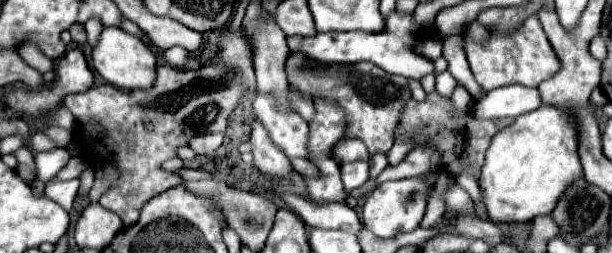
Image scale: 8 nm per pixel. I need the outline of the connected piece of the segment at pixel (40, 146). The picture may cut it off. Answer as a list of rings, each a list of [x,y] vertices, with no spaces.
[[[42,131],[34,133],[32,139],[30,139],[30,143],[32,143],[32,149],[34,149],[34,151],[46,151],[46,149],[50,149],[50,147],[56,147],[56,143],[50,141]]]

